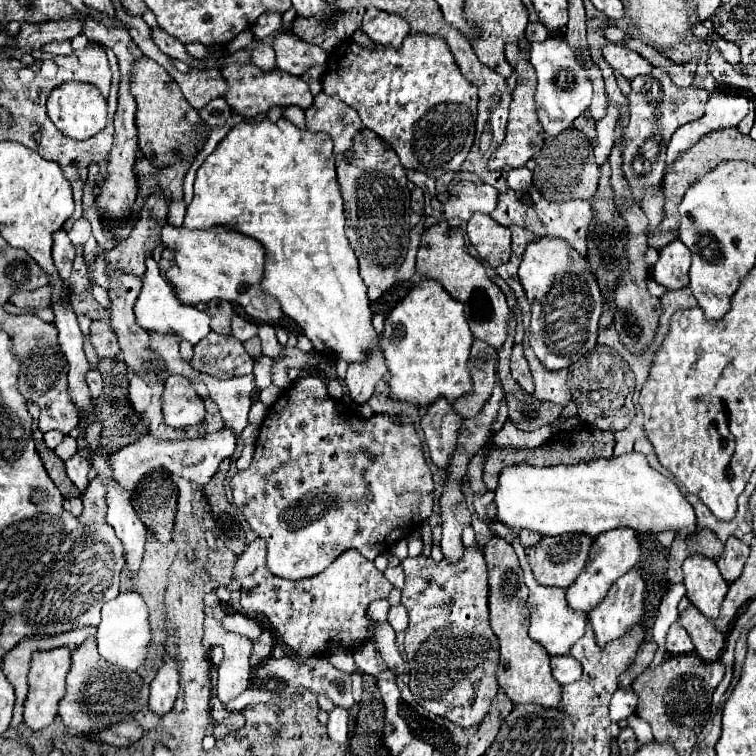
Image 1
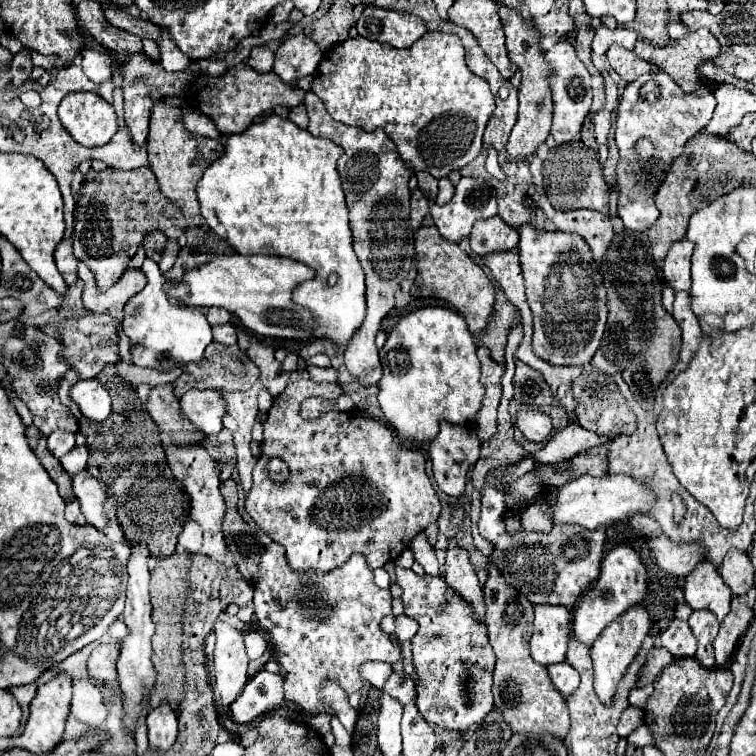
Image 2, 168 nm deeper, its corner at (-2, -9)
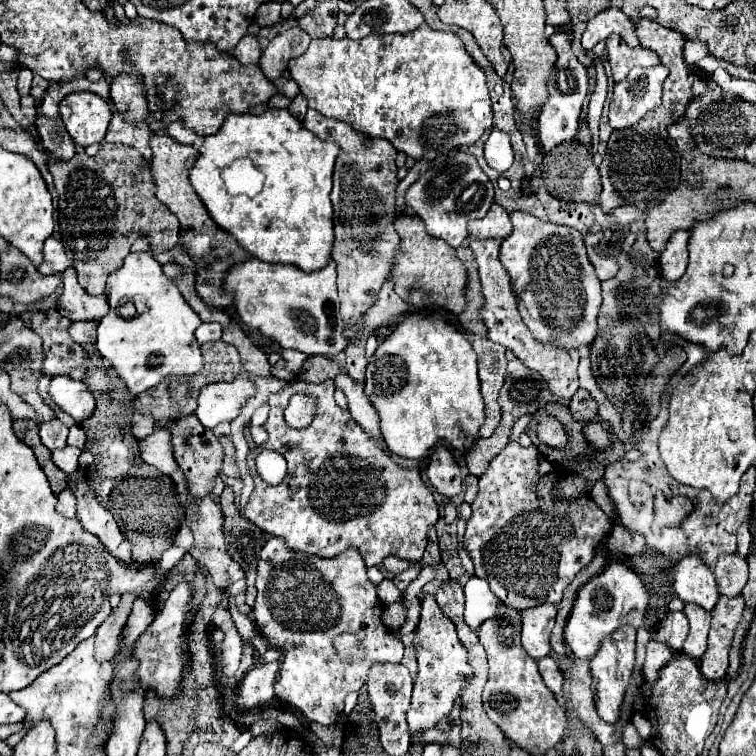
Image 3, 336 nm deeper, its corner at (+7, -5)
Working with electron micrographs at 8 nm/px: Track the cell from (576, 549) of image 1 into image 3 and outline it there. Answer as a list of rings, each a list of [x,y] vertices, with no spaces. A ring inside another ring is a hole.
[[[508,443],[498,457],[490,461],[486,473],[478,477],[478,495],[472,503],[472,517],[466,521],[464,547],[474,561],[474,575],[488,579],[492,593],[518,611],[542,603],[560,603],[562,591],[572,583],[574,575],[594,559],[596,545],[610,529],[610,519],[588,495],[574,501],[556,501],[552,497],[556,481],[556,467],[548,463],[534,445],[524,449],[518,443]]]

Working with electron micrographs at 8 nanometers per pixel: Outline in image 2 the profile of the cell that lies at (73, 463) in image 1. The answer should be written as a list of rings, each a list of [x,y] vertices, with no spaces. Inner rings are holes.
[[[79,471],[73,475],[73,493],[81,503],[81,513],[85,515],[87,523],[95,529],[103,531],[109,527],[109,519],[105,517],[105,485],[99,483],[89,471]]]

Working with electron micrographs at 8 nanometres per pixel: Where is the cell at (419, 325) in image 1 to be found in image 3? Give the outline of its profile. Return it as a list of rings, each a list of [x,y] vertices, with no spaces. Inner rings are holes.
[[[408,313],[404,317],[404,321],[378,345],[376,353],[370,357],[370,363],[366,367],[366,381],[364,381],[364,391],[368,395],[368,399],[372,401],[372,405],[376,407],[378,415],[380,415],[380,431],[382,431],[382,437],[388,445],[388,449],[400,457],[408,457],[408,459],[420,459],[420,457],[426,457],[428,451],[438,443],[438,441],[446,441],[452,449],[456,451],[466,451],[470,449],[476,439],[478,439],[478,429],[484,421],[484,399],[480,395],[480,381],[478,381],[478,373],[476,373],[476,353],[470,345],[470,341],[466,339],[466,335],[462,331],[458,331],[454,325],[450,325],[448,321],[444,321],[438,313],[430,313],[430,315],[424,315],[424,313]]]

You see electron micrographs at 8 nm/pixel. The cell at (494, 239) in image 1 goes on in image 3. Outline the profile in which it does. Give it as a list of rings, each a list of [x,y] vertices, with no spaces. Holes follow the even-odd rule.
[[[492,205],[486,217],[470,221],[468,223],[468,243],[478,241],[478,239],[506,239],[512,233],[510,217],[504,207]]]

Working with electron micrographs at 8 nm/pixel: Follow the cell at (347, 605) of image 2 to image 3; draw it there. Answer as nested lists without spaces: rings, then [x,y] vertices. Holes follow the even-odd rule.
[[[272,537],[260,551],[256,589],[258,597],[252,607],[252,615],[260,629],[260,635],[268,641],[270,647],[282,649],[280,677],[274,683],[276,697],[298,707],[310,721],[316,721],[320,725],[334,725],[344,709],[344,697],[350,691],[358,691],[366,683],[370,665],[382,661],[402,661],[404,645],[392,631],[382,625],[382,603],[376,595],[376,585],[368,579],[364,559],[356,549],[346,549],[332,559],[320,559],[308,553],[292,553],[290,549],[286,549],[282,539]],[[340,633],[356,635],[360,645],[366,649],[364,659],[356,663],[356,669],[350,669],[348,663],[338,659],[336,655],[332,639]]]

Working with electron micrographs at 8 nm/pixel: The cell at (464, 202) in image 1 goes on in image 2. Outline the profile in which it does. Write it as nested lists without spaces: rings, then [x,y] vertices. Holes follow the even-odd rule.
[[[461,177],[455,185],[453,199],[443,207],[431,201],[429,211],[441,237],[459,243],[463,237],[469,237],[475,221],[497,215],[497,201],[489,189],[479,187],[479,179]]]

